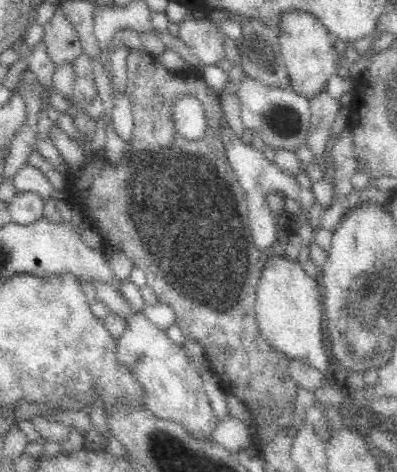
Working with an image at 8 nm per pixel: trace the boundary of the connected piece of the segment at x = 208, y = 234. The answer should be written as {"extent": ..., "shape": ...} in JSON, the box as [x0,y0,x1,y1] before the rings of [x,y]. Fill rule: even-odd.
{"extent":[62,49,297,451],"shape":[[[136,49],[128,55],[126,72],[134,124],[130,141],[124,146],[118,163],[113,163],[104,147],[98,149],[98,152],[89,148],[94,139],[94,130],[92,133],[84,131],[82,137],[70,137],[72,142],[80,146],[83,161],[78,168],[72,169],[62,157],[62,164],[66,165],[66,173],[62,175],[67,179],[64,192],[74,204],[78,204],[86,222],[96,227],[105,259],[114,250],[120,250],[133,266],[142,267],[146,281],[150,289],[157,294],[159,303],[174,307],[178,314],[176,326],[181,329],[183,335],[202,344],[206,363],[210,363],[216,370],[220,387],[230,385],[233,395],[244,401],[247,406],[252,421],[248,427],[251,449],[259,451],[257,448],[266,439],[276,435],[276,431],[280,431],[282,427],[289,427],[292,432],[295,431],[290,406],[296,400],[297,383],[286,372],[289,359],[270,347],[262,338],[255,319],[255,299],[262,270],[270,258],[284,254],[286,243],[291,236],[288,220],[290,199],[283,192],[269,193],[267,202],[273,215],[276,237],[272,247],[261,252],[250,235],[246,194],[238,182],[234,169],[230,167],[227,153],[222,151],[222,145],[218,145],[218,149],[212,151],[206,139],[202,138],[194,143],[174,131],[171,120],[173,100],[186,91],[184,77],[178,77],[176,73],[164,68],[152,55]],[[264,405],[277,413],[275,422],[264,424],[258,418],[258,409]]]}

